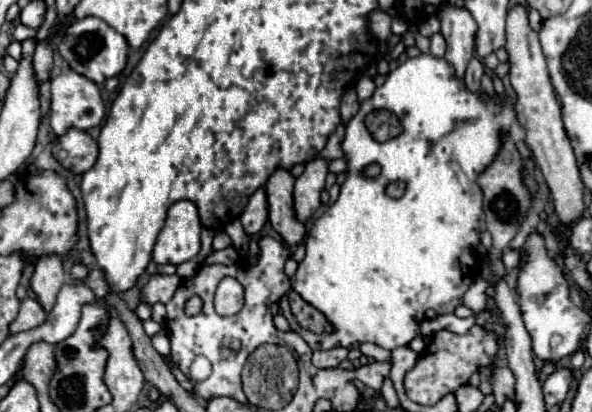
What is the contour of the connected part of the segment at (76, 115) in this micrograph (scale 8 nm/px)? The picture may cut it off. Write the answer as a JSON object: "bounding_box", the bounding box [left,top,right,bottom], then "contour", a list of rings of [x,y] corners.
{"bounding_box":[50,69,106,135],"contour":[[[64,69],[56,79],[52,79],[52,109],[50,109],[50,127],[56,135],[66,133],[70,127],[88,131],[92,127],[98,127],[104,119],[106,103],[100,87],[86,79],[84,75],[78,75],[76,71]]]}

